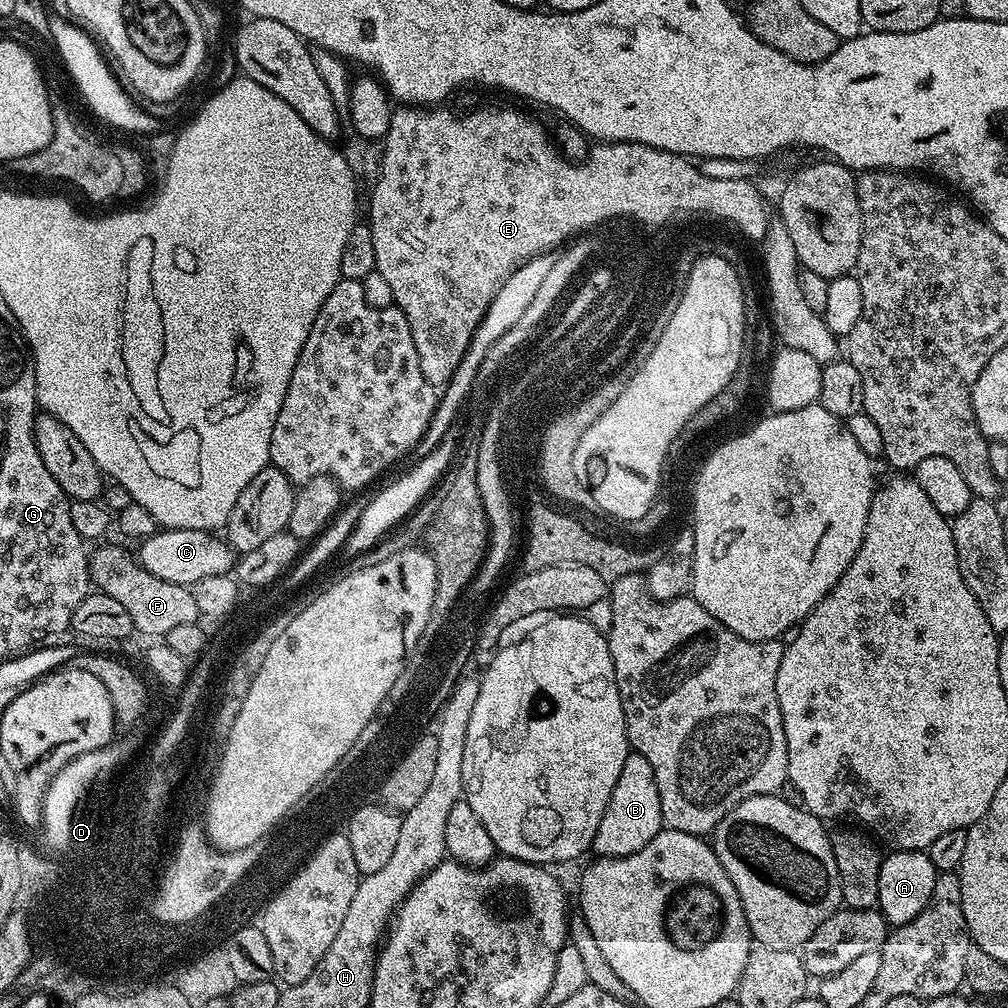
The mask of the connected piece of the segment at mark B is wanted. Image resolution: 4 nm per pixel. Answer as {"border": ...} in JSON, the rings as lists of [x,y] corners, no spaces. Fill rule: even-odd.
{"border":[[[635,750],[629,751],[626,763],[622,766],[622,774],[618,774],[618,783],[614,785],[614,794],[610,794],[610,802],[606,806],[606,814],[602,814],[602,822],[598,822],[596,836],[592,839],[591,851],[600,858],[613,856],[629,856],[650,838],[662,831],[662,802],[658,798],[658,782],[654,778],[654,766],[642,758]]]}

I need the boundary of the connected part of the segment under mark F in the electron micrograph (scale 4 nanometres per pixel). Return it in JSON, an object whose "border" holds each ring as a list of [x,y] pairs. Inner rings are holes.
{"border":[[[105,543],[103,546],[105,548],[100,548],[97,550],[97,552],[93,551],[90,556],[90,580],[93,585],[99,591],[105,592],[106,594],[110,594],[110,598],[115,598],[117,602],[122,602],[122,607],[125,608],[126,614],[130,614],[130,618],[132,619],[132,626],[133,629],[137,633],[141,632],[144,636],[156,636],[152,638],[162,638],[166,633],[172,629],[174,626],[183,626],[185,622],[197,622],[201,619],[201,613],[198,608],[198,602],[194,602],[194,594],[192,593],[191,587],[182,585],[182,584],[175,584],[174,582],[162,582],[162,578],[154,578],[154,574],[150,574],[150,570],[146,570],[142,565],[140,565],[139,559],[135,555],[132,556],[130,553],[127,552],[124,548],[119,548],[116,544],[108,544]]]}

